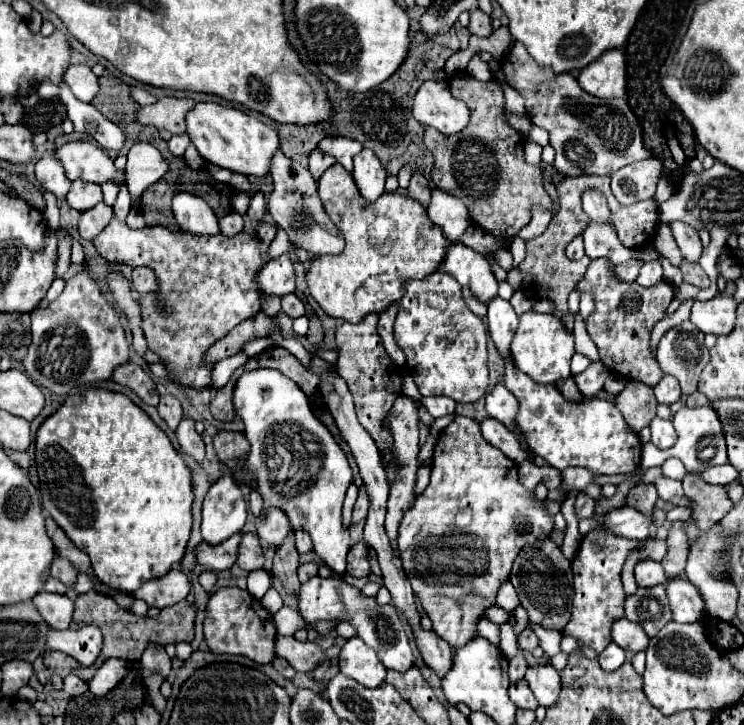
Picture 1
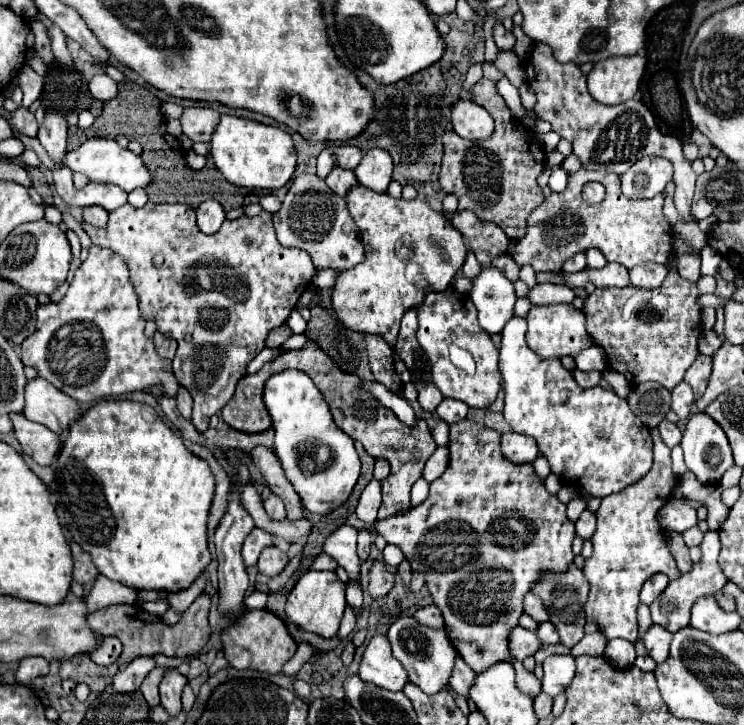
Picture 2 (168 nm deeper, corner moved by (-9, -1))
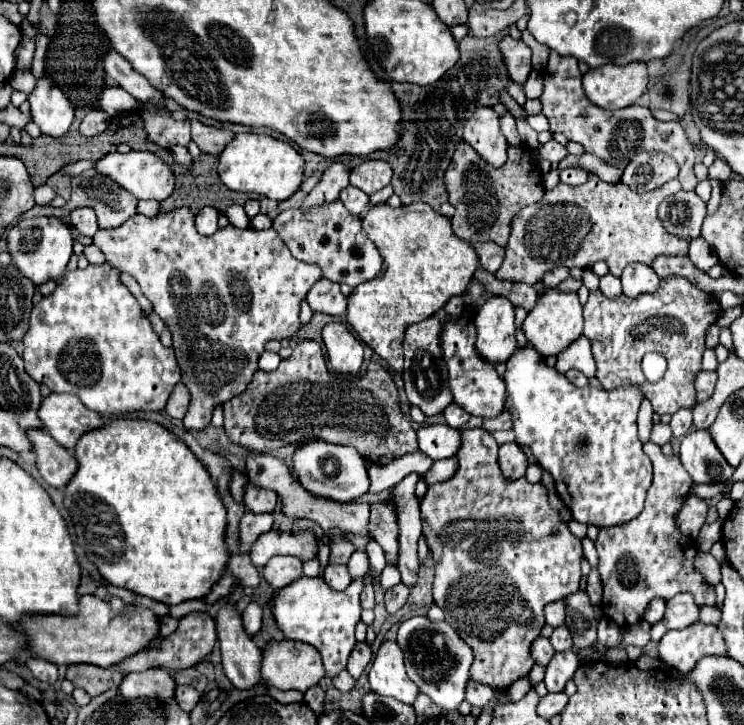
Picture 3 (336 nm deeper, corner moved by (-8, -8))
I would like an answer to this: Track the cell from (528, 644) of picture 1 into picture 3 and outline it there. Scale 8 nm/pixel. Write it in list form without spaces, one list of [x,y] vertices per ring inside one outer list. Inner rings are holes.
[[[556,627],[554,633],[550,635],[550,643],[552,643],[554,651],[566,651],[566,649],[572,649],[570,631],[568,631],[566,627]]]

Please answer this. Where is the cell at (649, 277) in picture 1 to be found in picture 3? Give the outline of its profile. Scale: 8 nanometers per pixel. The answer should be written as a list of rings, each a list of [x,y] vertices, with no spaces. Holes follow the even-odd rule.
[[[644,263],[626,265],[620,279],[622,279],[622,289],[628,297],[638,297],[642,293],[654,293],[662,281],[656,275],[656,271]]]

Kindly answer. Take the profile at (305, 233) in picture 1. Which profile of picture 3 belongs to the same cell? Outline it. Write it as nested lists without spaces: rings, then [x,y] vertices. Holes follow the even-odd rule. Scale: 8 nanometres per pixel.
[[[340,201],[324,203],[322,207],[314,207],[308,213],[302,209],[286,209],[274,219],[272,229],[286,243],[292,255],[296,255],[300,261],[318,265],[322,275],[330,281],[356,287],[374,279],[382,269],[382,257],[378,249],[364,233],[360,235],[360,217],[350,215]]]

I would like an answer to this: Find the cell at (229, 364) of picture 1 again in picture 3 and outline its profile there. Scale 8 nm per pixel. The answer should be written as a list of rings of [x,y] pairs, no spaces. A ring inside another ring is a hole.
[[[264,351],[264,355],[260,357],[260,361],[258,361],[258,367],[262,369],[262,371],[272,371],[272,369],[276,369],[278,365],[280,365],[280,355],[278,353],[270,353],[270,351]]]

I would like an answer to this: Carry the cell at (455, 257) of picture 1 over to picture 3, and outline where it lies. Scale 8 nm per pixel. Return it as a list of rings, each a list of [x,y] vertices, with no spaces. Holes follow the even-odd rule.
[[[490,295],[476,309],[476,347],[488,363],[506,361],[516,349],[514,305],[502,295]]]

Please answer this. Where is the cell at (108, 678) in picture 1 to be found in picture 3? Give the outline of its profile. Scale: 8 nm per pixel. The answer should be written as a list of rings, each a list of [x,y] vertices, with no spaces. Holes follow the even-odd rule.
[[[152,667],[142,673],[128,673],[120,685],[120,695],[126,699],[160,699],[166,701],[174,695],[176,683],[172,679],[172,673],[162,667]]]

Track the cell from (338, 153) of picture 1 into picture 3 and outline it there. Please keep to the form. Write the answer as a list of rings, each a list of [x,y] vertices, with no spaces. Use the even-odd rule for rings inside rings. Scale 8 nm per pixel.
[[[332,161],[328,169],[322,173],[320,183],[308,193],[308,197],[302,203],[302,209],[310,209],[316,205],[322,205],[324,201],[336,201],[340,189],[348,187],[348,167],[342,161]]]

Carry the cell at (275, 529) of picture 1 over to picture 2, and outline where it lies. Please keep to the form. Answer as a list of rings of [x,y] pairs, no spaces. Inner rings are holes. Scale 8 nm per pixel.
[[[271,494],[267,500],[263,500],[263,504],[265,504],[267,514],[269,514],[273,520],[285,520],[285,506],[283,506],[281,498],[277,498],[275,494]]]

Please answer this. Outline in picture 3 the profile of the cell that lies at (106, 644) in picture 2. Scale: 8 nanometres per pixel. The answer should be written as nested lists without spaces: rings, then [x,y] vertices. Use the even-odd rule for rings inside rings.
[[[194,613],[194,615],[186,615],[178,629],[164,639],[164,643],[156,649],[150,651],[138,651],[126,659],[122,659],[120,663],[112,665],[112,671],[120,671],[120,673],[132,673],[132,671],[146,671],[150,667],[164,667],[170,671],[180,671],[180,669],[188,669],[194,667],[204,655],[208,655],[212,651],[216,643],[216,629],[214,629],[214,619],[208,613]]]

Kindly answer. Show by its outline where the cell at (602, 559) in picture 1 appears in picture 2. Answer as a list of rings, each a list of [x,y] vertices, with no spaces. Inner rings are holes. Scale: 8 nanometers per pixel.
[[[649,430],[653,438],[655,462],[651,472],[637,484],[629,486],[619,494],[611,494],[601,500],[597,516],[597,530],[593,534],[593,556],[585,560],[583,572],[591,584],[589,600],[585,604],[587,618],[599,622],[599,632],[611,638],[625,638],[629,642],[637,640],[637,606],[639,590],[647,578],[653,574],[667,574],[671,580],[681,576],[677,564],[667,548],[667,534],[657,520],[661,506],[673,496],[677,486],[677,476],[671,470],[669,448],[663,444],[659,430]]]

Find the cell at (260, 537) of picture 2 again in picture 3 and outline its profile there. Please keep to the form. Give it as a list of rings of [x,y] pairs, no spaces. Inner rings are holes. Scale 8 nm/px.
[[[268,531],[256,539],[256,543],[250,549],[250,559],[258,571],[276,555],[294,555],[300,561],[310,561],[316,557],[318,545],[312,533],[300,531],[300,533],[282,533],[282,531]]]

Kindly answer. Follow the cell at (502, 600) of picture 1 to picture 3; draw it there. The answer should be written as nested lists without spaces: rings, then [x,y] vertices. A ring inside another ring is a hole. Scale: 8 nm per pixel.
[[[562,601],[548,603],[548,605],[544,607],[544,617],[546,617],[546,623],[552,625],[552,627],[562,625],[562,619],[564,619],[564,607],[562,607]]]

